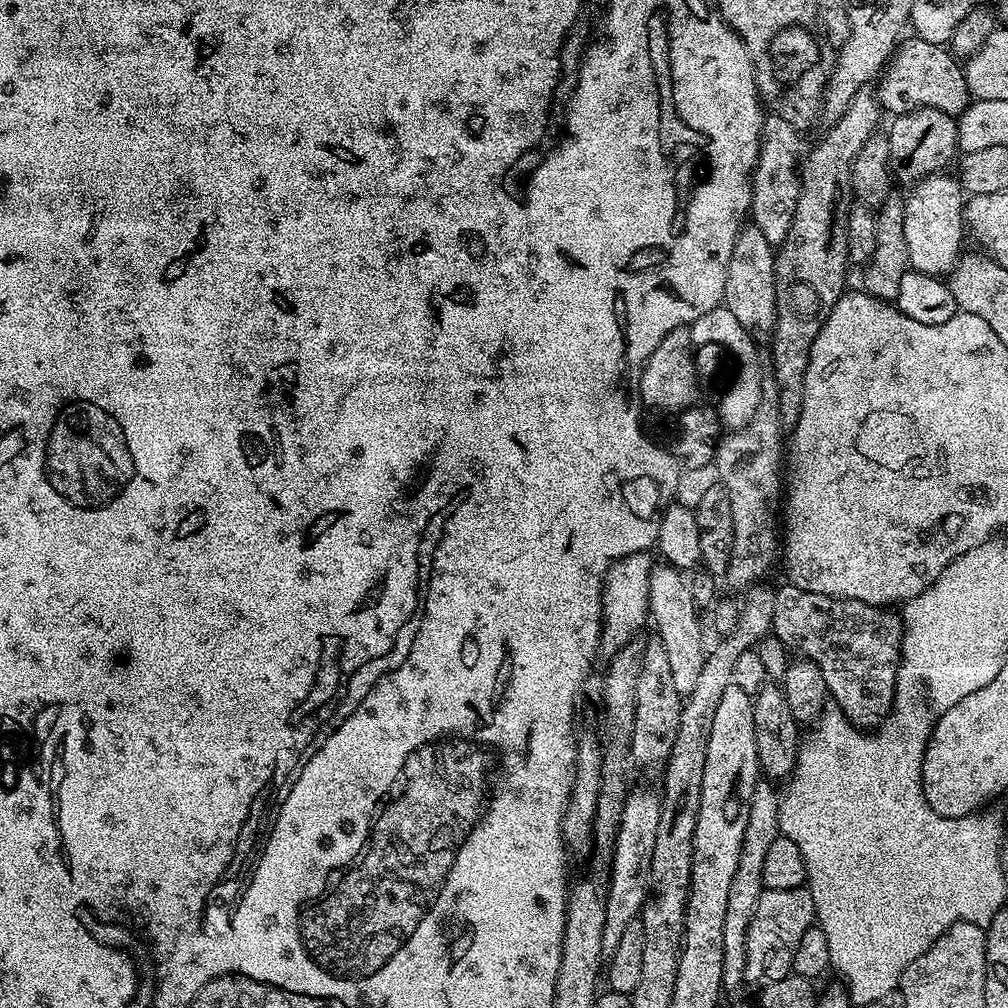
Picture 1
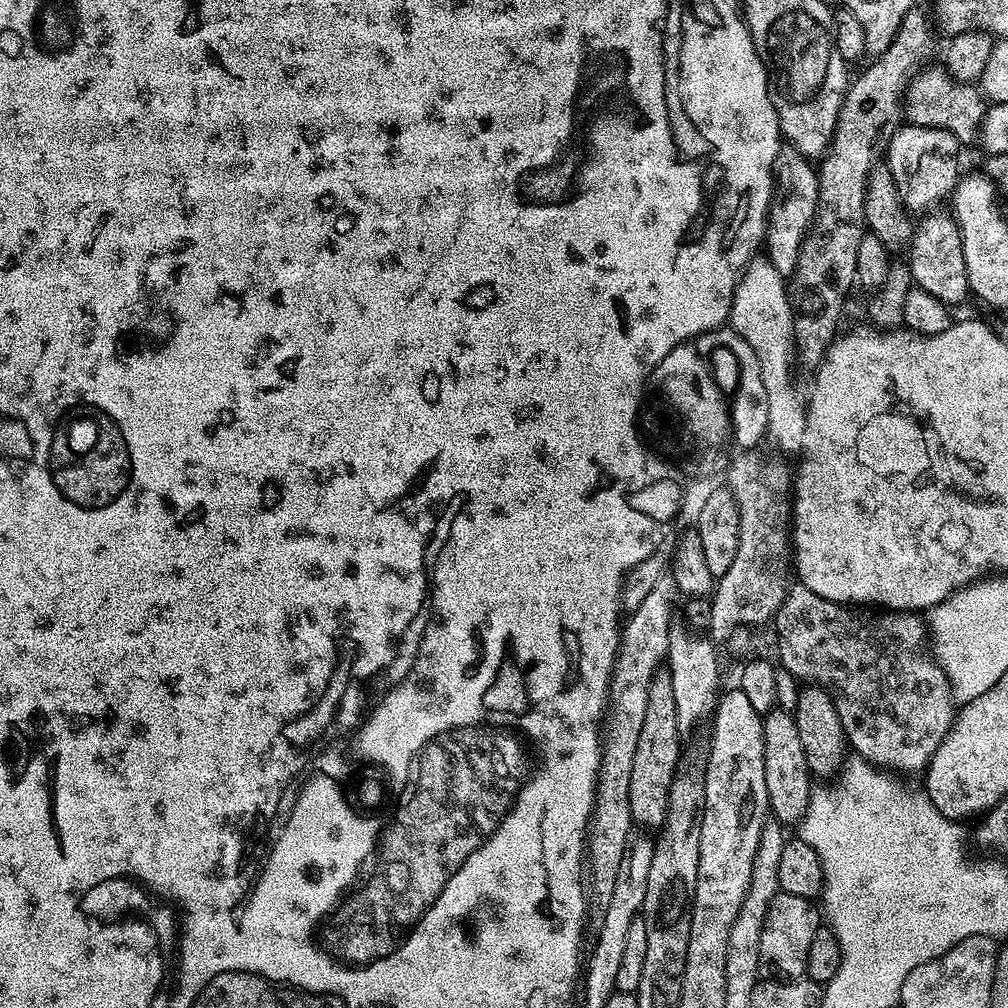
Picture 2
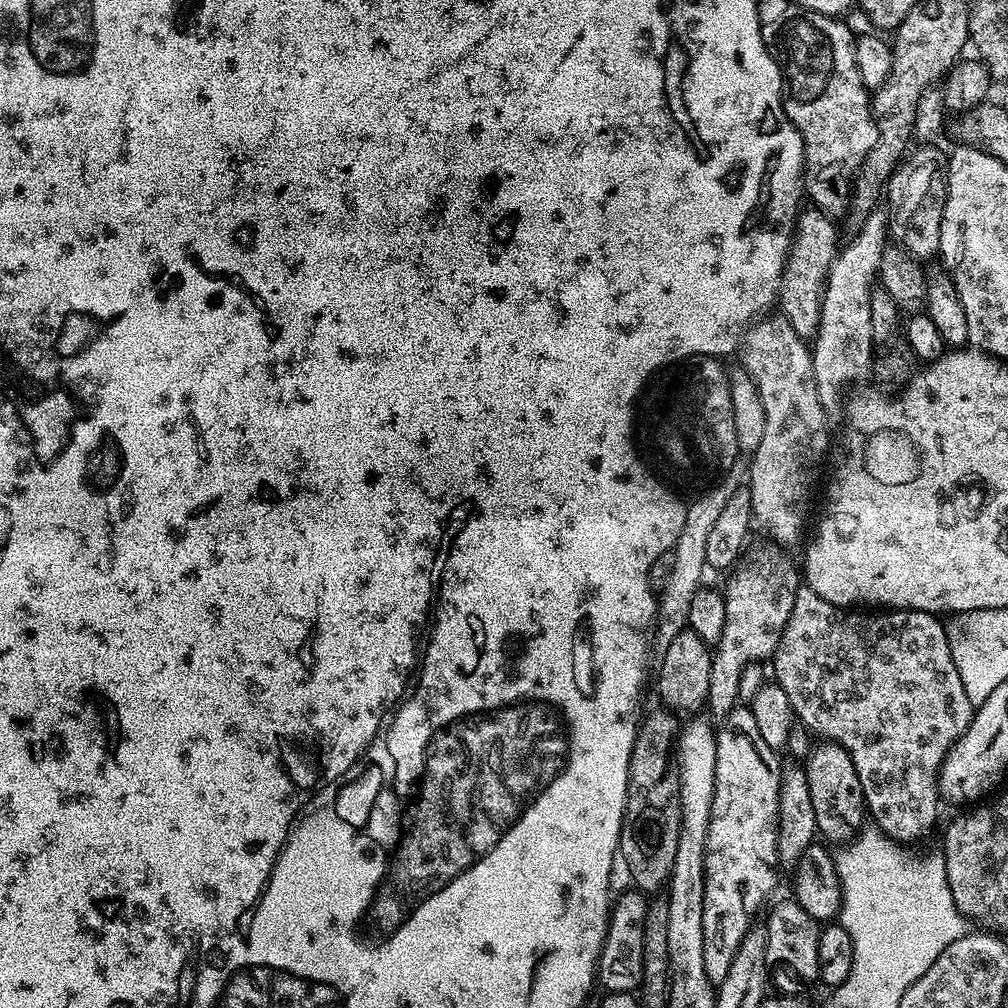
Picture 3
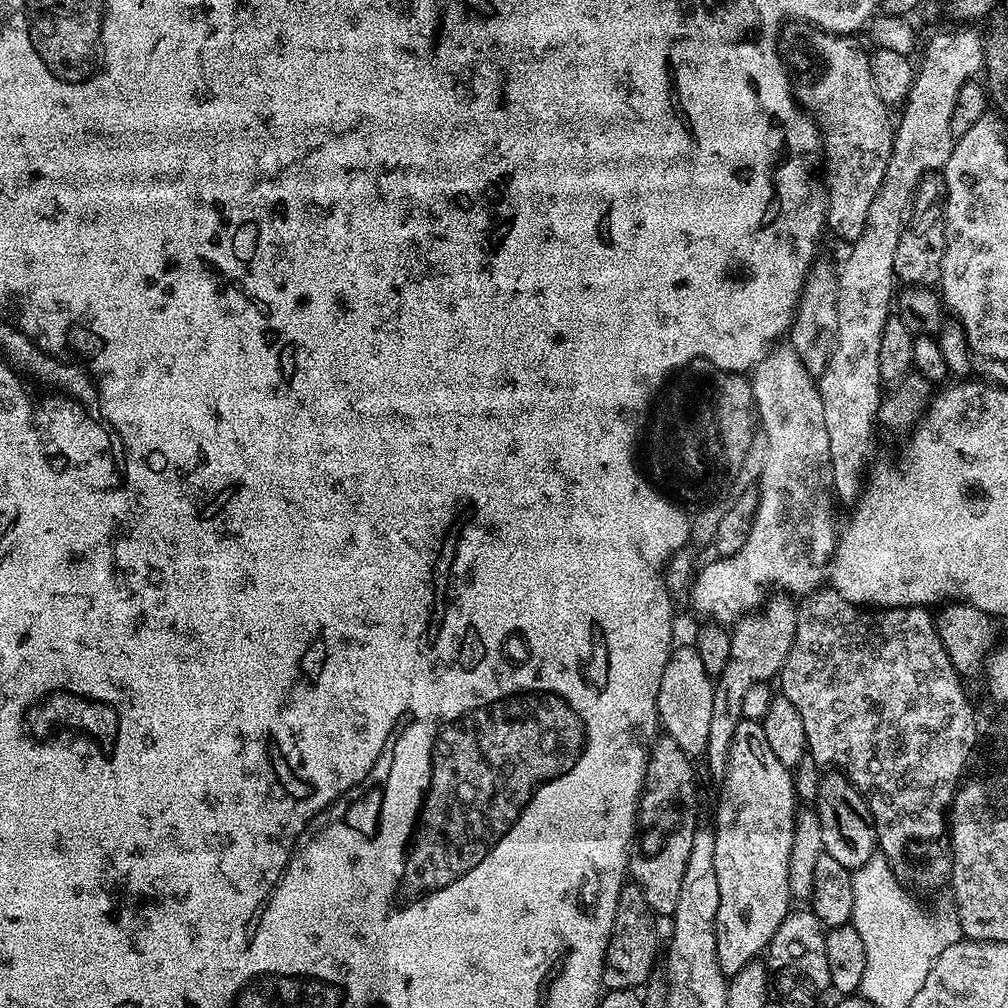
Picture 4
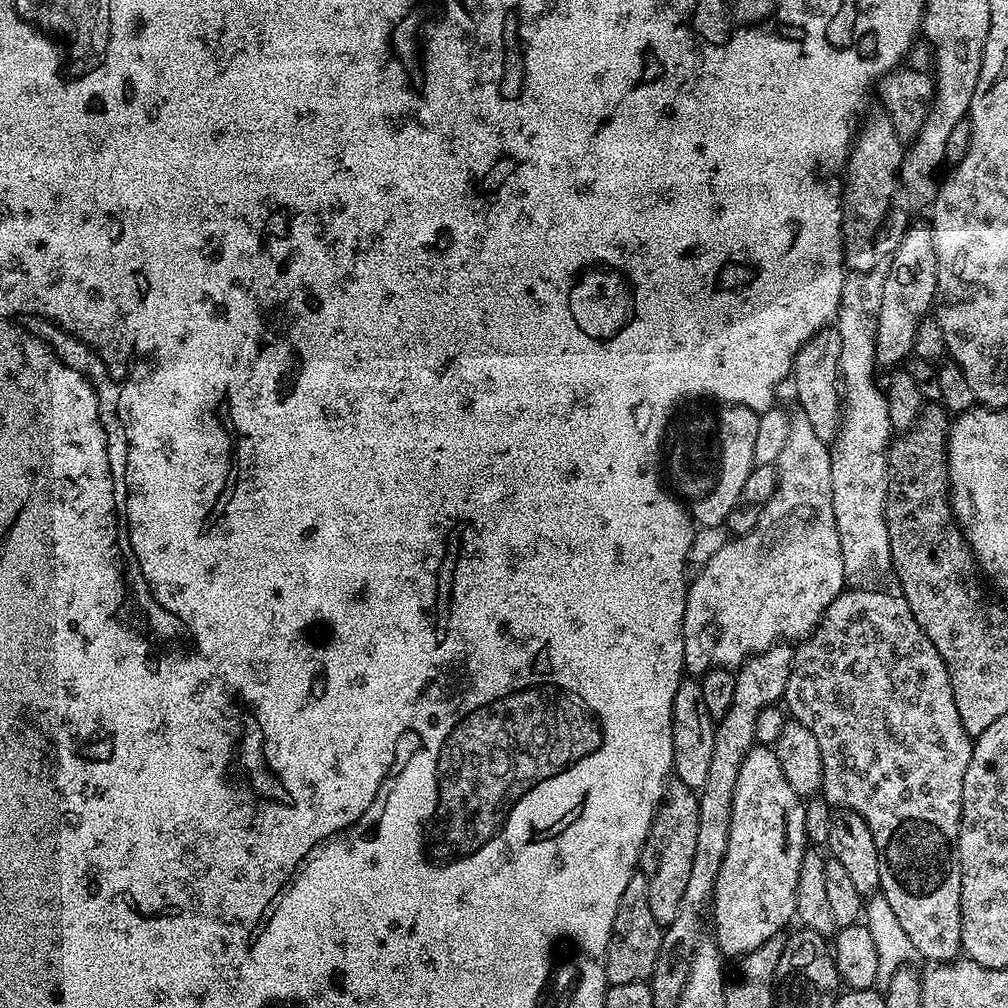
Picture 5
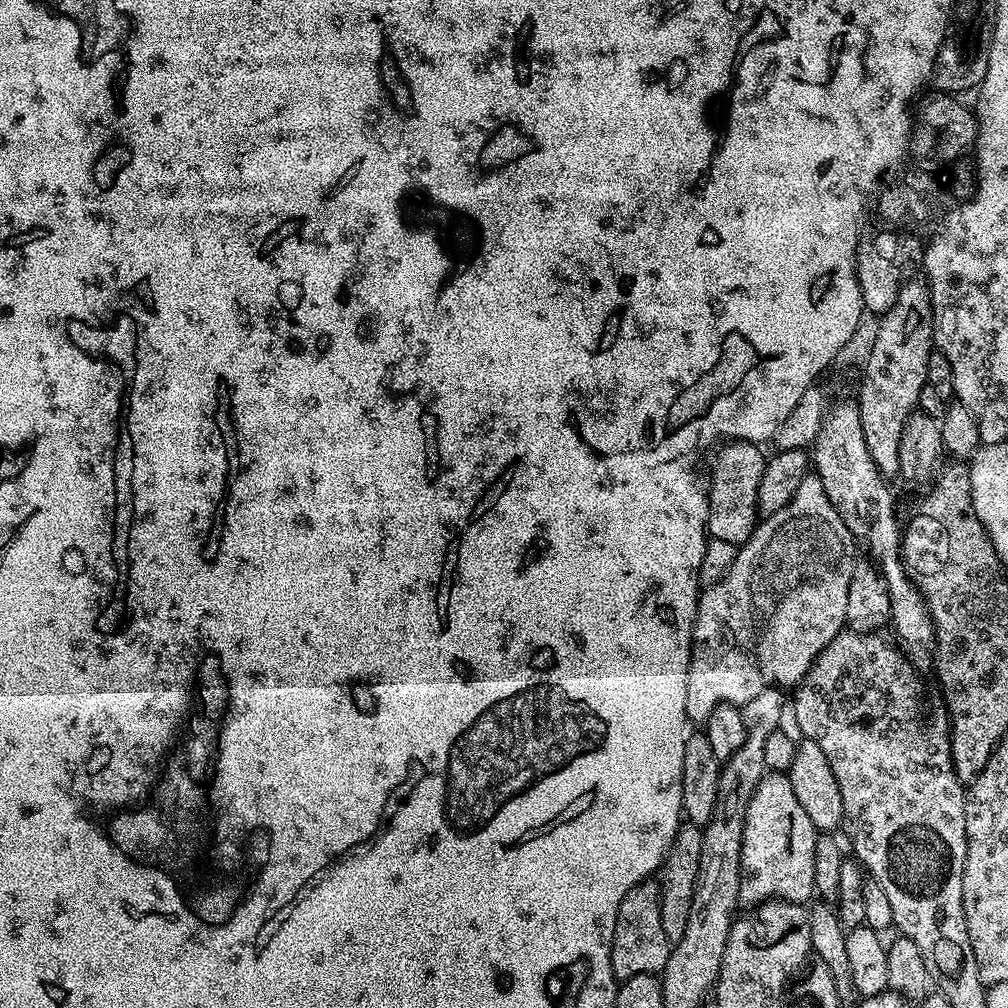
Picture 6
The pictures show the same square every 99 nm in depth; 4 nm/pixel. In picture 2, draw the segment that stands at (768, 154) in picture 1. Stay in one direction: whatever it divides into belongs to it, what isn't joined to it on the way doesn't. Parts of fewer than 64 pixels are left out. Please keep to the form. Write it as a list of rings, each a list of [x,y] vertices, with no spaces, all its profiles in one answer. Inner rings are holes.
[[[791,146],[781,147],[780,157],[776,159],[774,196],[774,203],[768,213],[766,259],[772,263],[774,270],[778,270],[780,276],[788,278],[798,266],[800,248],[815,221],[820,197],[820,178],[817,169],[809,157]]]

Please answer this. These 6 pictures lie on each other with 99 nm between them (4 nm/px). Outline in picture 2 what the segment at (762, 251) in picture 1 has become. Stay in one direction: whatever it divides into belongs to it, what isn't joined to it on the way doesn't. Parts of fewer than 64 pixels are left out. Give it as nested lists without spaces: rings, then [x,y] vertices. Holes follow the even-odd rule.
[[[768,259],[752,260],[740,276],[734,292],[730,328],[746,340],[758,358],[769,407],[767,439],[773,440],[784,452],[799,453],[804,446],[808,406],[805,393],[803,395],[796,389],[796,376],[792,373],[792,363],[795,365],[798,360],[794,338],[795,317],[785,277],[774,270]]]

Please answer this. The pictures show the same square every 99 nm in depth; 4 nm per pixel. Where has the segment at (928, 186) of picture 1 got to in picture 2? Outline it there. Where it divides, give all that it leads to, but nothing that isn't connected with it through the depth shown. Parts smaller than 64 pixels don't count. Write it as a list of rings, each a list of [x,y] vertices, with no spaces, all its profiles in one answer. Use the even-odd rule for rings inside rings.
[[[936,214],[925,215],[921,219],[925,220],[915,225],[906,265],[912,272],[912,283],[915,287],[926,290],[926,294],[934,294],[938,302],[955,306],[970,296],[966,278],[966,258],[960,245],[960,228],[951,215],[932,215]]]

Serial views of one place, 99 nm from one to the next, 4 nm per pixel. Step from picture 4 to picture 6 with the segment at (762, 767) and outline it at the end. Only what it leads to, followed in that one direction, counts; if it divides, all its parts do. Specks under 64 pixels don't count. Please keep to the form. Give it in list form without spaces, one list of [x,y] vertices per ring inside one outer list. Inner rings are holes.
[[[768,774],[760,781],[746,810],[746,826],[742,838],[742,862],[740,863],[740,904],[755,906],[773,898],[789,900],[795,904],[807,905],[816,892],[815,886],[815,844],[818,837],[814,822],[802,810],[787,775]]]

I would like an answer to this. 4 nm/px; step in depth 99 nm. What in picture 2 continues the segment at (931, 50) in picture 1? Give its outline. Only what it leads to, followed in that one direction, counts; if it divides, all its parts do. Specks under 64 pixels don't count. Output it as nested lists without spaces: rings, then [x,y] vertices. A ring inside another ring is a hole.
[[[928,66],[908,85],[906,120],[909,124],[944,128],[961,145],[976,144],[986,111],[986,97],[976,84],[958,84],[943,67]]]

